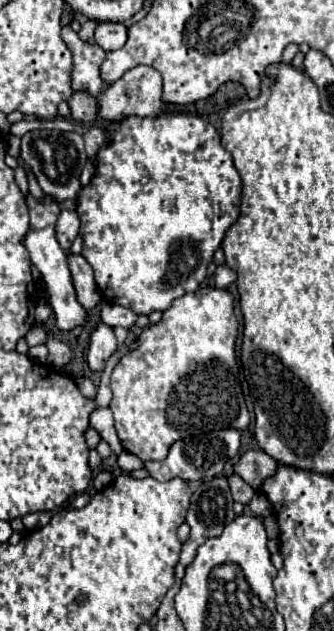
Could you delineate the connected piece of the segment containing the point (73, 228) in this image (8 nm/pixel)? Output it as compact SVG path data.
M63 210L59 214L59 220L55 224L55 232L57 232L57 242L59 246L67 252L73 244L73 240L79 234L79 216L73 210Z

